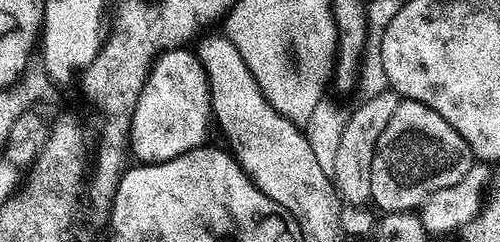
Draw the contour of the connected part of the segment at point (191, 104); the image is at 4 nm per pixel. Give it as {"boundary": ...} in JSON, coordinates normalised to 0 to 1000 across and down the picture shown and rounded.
{"boundary":[[[372,190],[326,215],[300,277],[300,318],[288,339],[288,372],[264,471],[258,624],[264,645],[270,645],[270,665],[288,678],[318,678],[370,628],[382,628],[388,612],[402,612],[414,591],[412,541],[418,529],[424,529],[420,355],[412,343],[412,298],[404,285],[394,227]]]}

